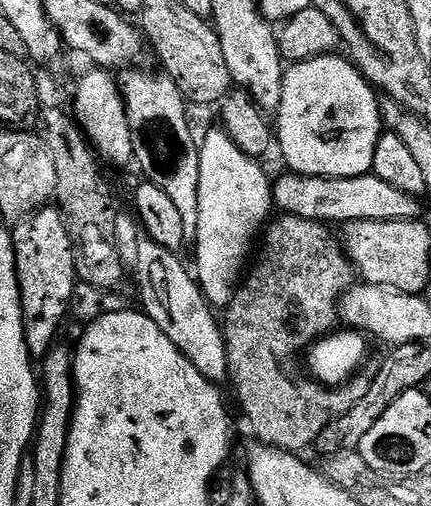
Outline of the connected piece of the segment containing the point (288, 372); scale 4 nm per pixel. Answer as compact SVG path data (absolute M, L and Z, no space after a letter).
M282 214L280 218L274 218L268 224L263 235L265 244L261 247L261 260L252 264L247 278L224 312L223 330L228 374L237 386L237 399L249 417L254 433L261 438L258 440L264 446L277 447L280 451L305 453L301 451L308 447L310 450L319 433L367 397L370 380L354 377L344 386L328 387L307 370L303 356L318 339L324 339L338 326L339 308L355 283L355 268L343 250L342 240L338 236L336 239L326 224L294 215Z

